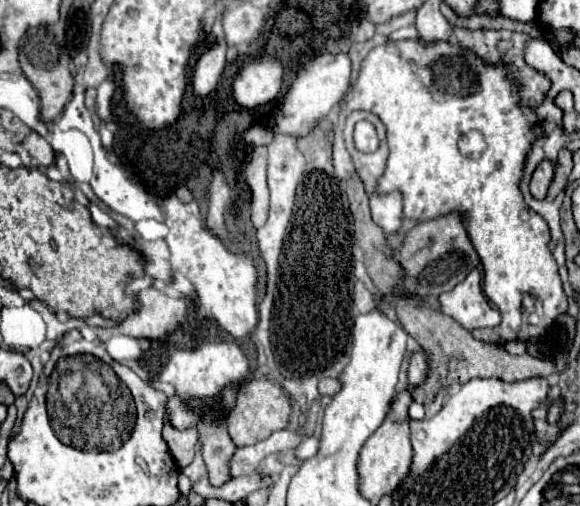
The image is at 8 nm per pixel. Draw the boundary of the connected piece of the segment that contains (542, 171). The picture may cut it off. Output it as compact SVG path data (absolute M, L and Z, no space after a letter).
M541 162L535 168L533 178L531 178L531 194L535 198L545 198L551 180L553 180L553 164L551 162Z

